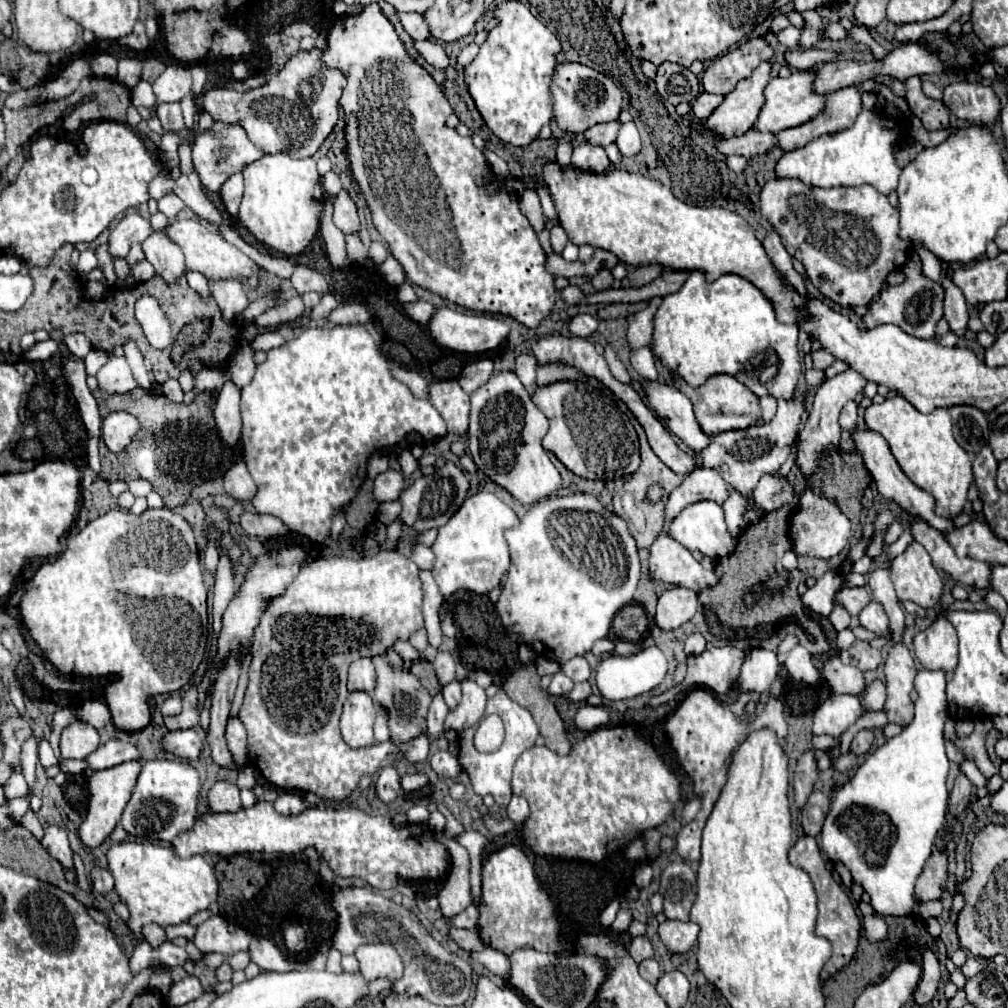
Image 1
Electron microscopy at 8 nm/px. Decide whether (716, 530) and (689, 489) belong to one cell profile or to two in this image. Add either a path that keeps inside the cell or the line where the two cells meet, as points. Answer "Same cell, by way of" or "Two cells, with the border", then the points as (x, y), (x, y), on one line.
Two cells, with the border (667, 523), (676, 518), (684, 508), (690, 507), (690, 504), (695, 504), (702, 500), (714, 500), (714, 502), (722, 505)

